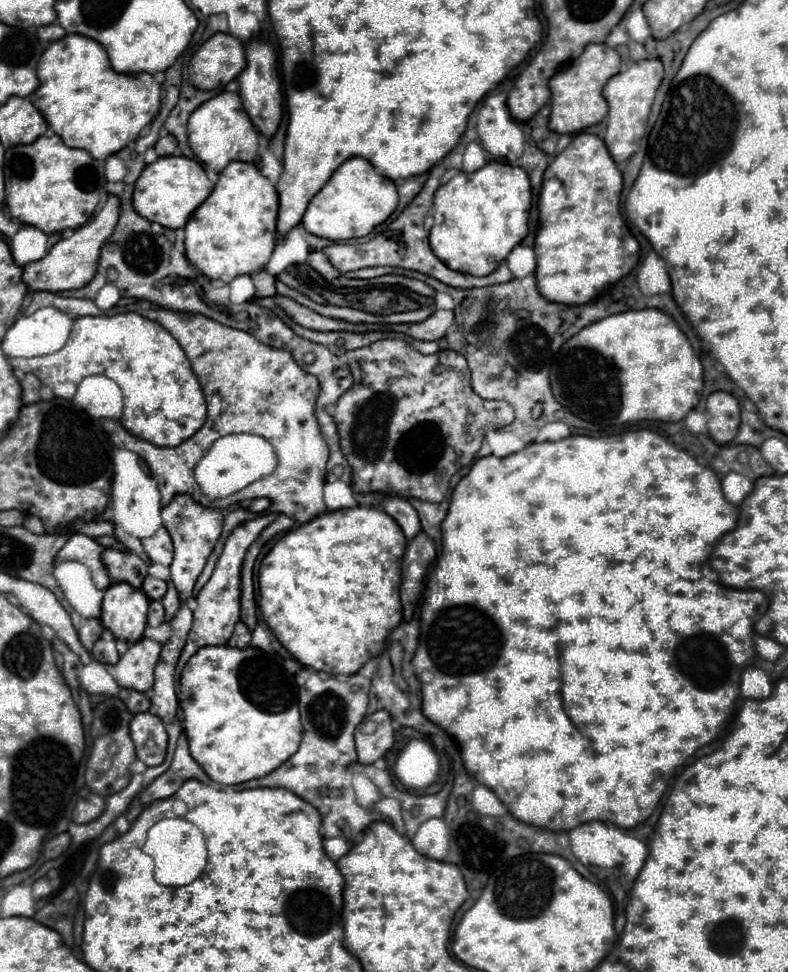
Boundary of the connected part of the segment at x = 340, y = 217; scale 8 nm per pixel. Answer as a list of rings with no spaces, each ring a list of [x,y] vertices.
[[[352,157],[342,163],[330,181],[312,197],[302,225],[312,235],[330,239],[330,241],[346,241],[354,237],[366,237],[380,223],[384,223],[394,209],[398,207],[398,193],[392,179],[386,179],[376,173],[376,169],[360,157]]]

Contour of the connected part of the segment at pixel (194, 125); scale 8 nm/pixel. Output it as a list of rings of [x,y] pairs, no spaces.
[[[230,91],[218,93],[190,115],[188,141],[198,161],[216,173],[220,173],[230,161],[254,161],[258,151],[258,131],[242,107],[240,95]]]

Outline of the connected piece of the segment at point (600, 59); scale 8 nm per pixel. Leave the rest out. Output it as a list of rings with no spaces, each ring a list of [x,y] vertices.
[[[590,43],[580,57],[576,57],[568,67],[560,69],[550,79],[550,129],[554,133],[580,133],[590,125],[600,123],[608,113],[608,103],[604,103],[604,83],[620,71],[620,55],[616,49],[604,43]]]

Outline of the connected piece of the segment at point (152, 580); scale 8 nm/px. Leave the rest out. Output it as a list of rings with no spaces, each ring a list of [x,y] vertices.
[[[146,577],[144,579],[144,585],[142,585],[142,591],[150,597],[150,599],[162,599],[164,593],[166,593],[166,581],[162,579],[156,579],[156,577]]]

